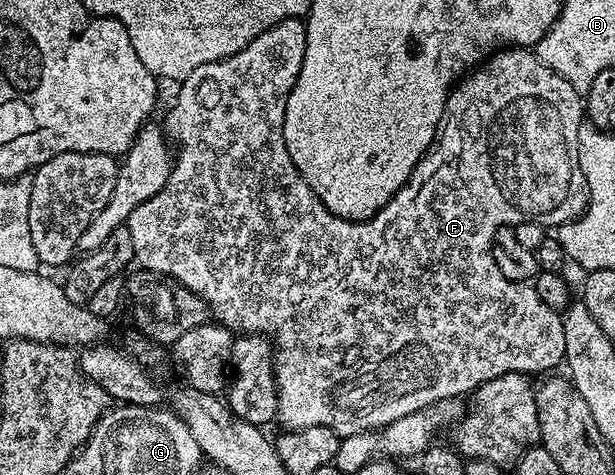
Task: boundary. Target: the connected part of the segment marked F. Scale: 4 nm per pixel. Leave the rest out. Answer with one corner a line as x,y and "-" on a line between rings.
286,18
278,22
273,28
261,32
248,46
241,48
241,52
237,52
233,56
222,58
216,62
201,64
197,68
193,68
193,72
189,72
189,76
178,83
179,95
176,96
175,103
172,104
171,111
167,114
167,126
165,125
165,133
168,139
170,139
172,143
179,142
179,150
177,146
177,153
173,158
171,175
165,184
165,188
161,188
161,192
157,192
157,196
145,200
143,204
127,217
125,223
129,228
129,236
133,236
135,262
138,263
142,269
152,270
158,274
168,274
171,278
178,280
185,288
189,288
195,294
200,294
207,302
210,317
214,319
218,325
226,326
228,330
238,332
240,335
262,334
274,343
277,349
273,354
273,369
275,371
275,385
279,391
277,422
283,425
280,427
282,427
284,431
324,426
340,436
363,434
366,430
380,430
382,426
393,424
393,420
401,420
401,416
409,416
418,410
434,407
436,404
439,404
434,402
439,402
442,398
459,398
462,394
464,394
464,396
470,395
481,384
485,384
489,380
493,380
502,374
536,376
535,374
540,373
539,375
542,375
544,372
554,371
551,370
554,366
562,367
565,362
565,328
563,327
562,313
553,308
549,308
549,304
545,304
545,300
541,300
541,296
537,296
534,285
525,282
511,282
505,276
501,276
501,268
497,268
497,260
493,260
493,236
497,232
497,228
501,228
502,226
514,227
519,222
536,222
545,228
551,228
551,226
552,228
558,228
562,226
563,223
583,215
583,209
587,206
587,181
581,172
579,157
577,156
579,128
584,125
585,122
585,102
581,94
573,88
572,84
569,84
567,80
563,79
561,75
555,72
553,68
547,67
530,49
503,48
498,52
492,53
490,58
486,59
478,68
472,69
470,73
452,89
451,93
447,95
447,112
443,115
437,141
434,147
427,151
426,156
415,165
415,170
411,173
411,178
391,197
389,204
385,204
385,208
381,208
374,216
368,218
365,222
350,222
344,218
338,218
333,212
329,212
329,208
325,208
325,204
321,204
321,200
317,200
313,188
309,188
309,184
305,184
305,180
297,172
293,160
289,160
289,152
285,148
285,136
283,135
285,100
289,100
289,92
293,92
293,84
301,72
301,60
305,60
306,43
306,21
304,21
303,18

